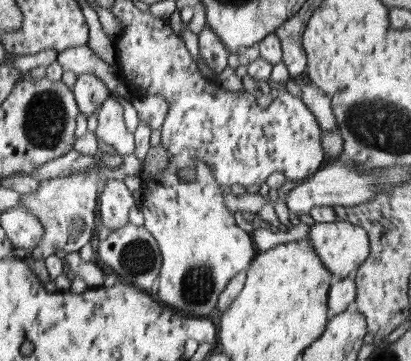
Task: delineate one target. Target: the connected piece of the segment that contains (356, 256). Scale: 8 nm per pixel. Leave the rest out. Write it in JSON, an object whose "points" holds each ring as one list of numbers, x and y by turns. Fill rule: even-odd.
{"points":[[315,222,308,238,324,266,342,278,353,274,370,252,368,233,351,222]]}

